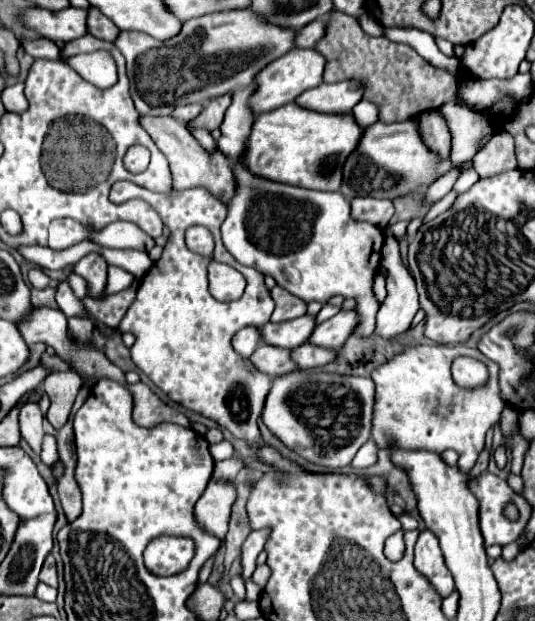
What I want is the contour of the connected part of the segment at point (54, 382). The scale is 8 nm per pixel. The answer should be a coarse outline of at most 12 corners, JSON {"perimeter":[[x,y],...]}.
{"perimeter":[[74,370],[48,374],[44,390],[54,428],[68,420],[84,386]]}

